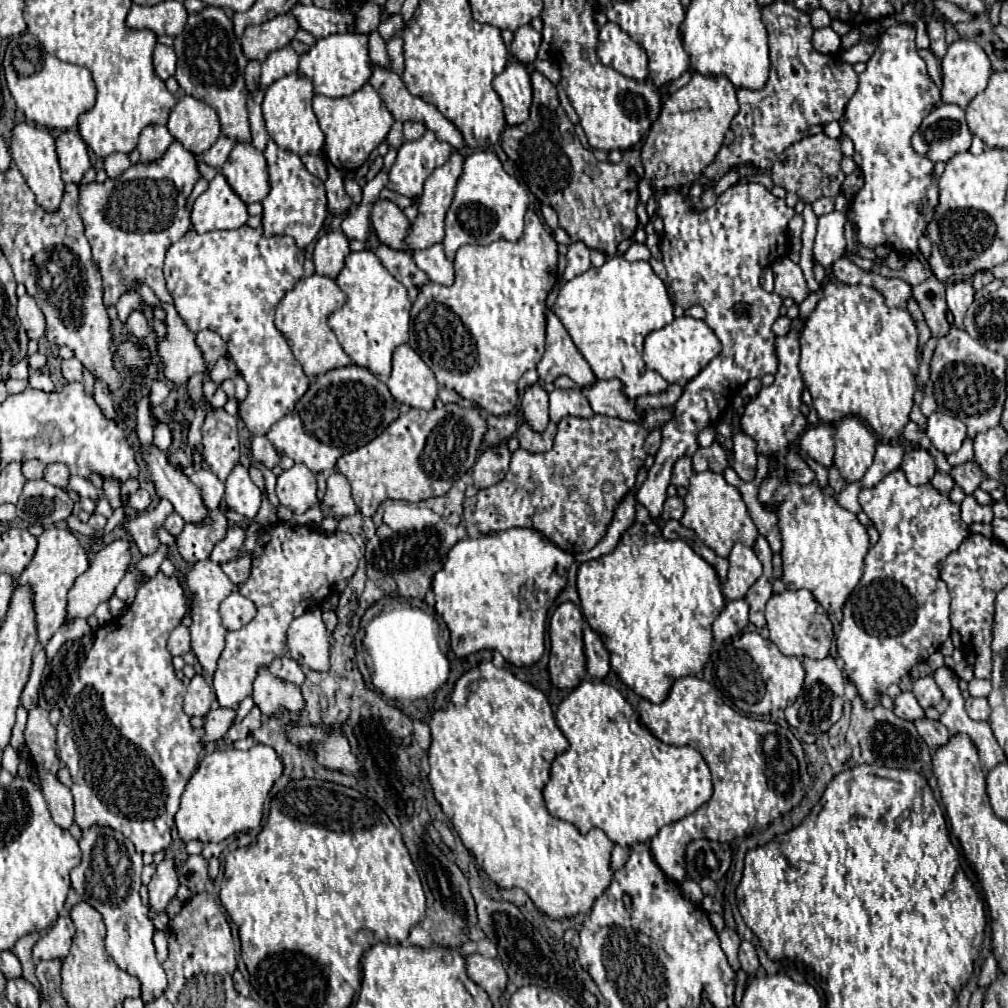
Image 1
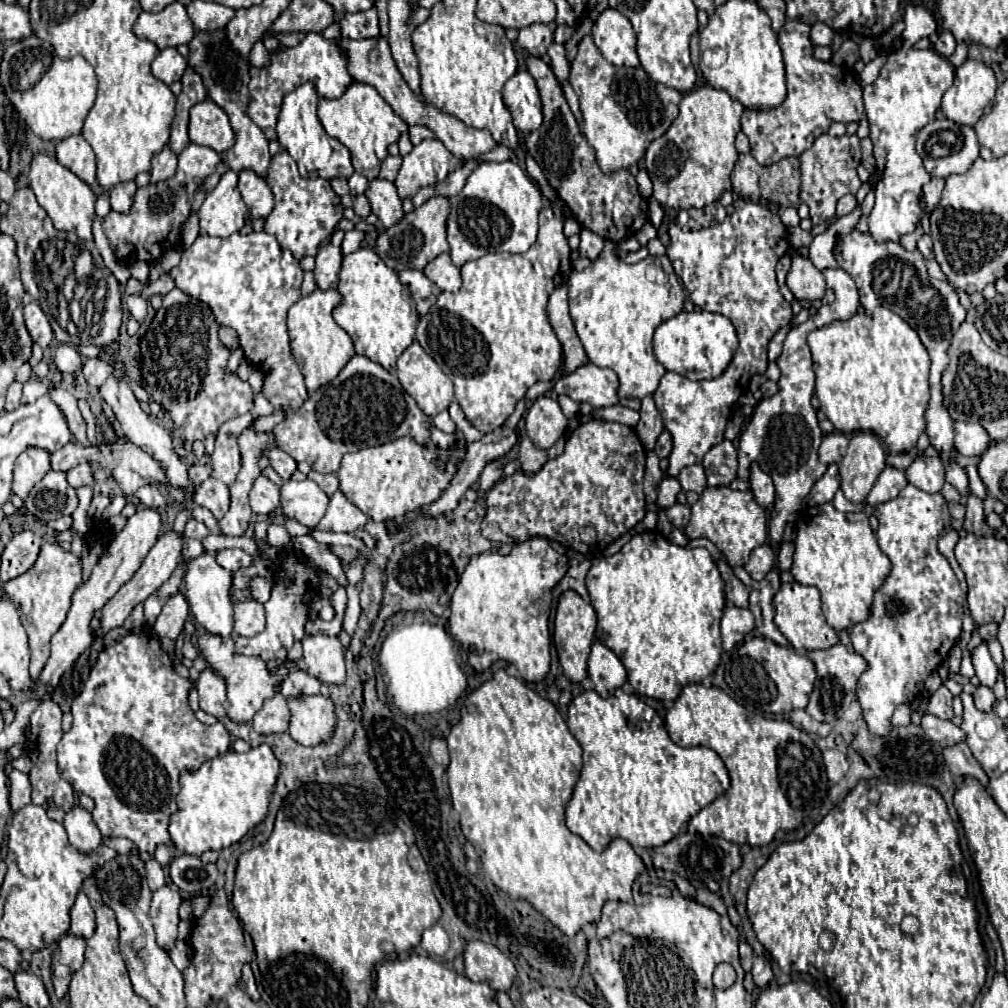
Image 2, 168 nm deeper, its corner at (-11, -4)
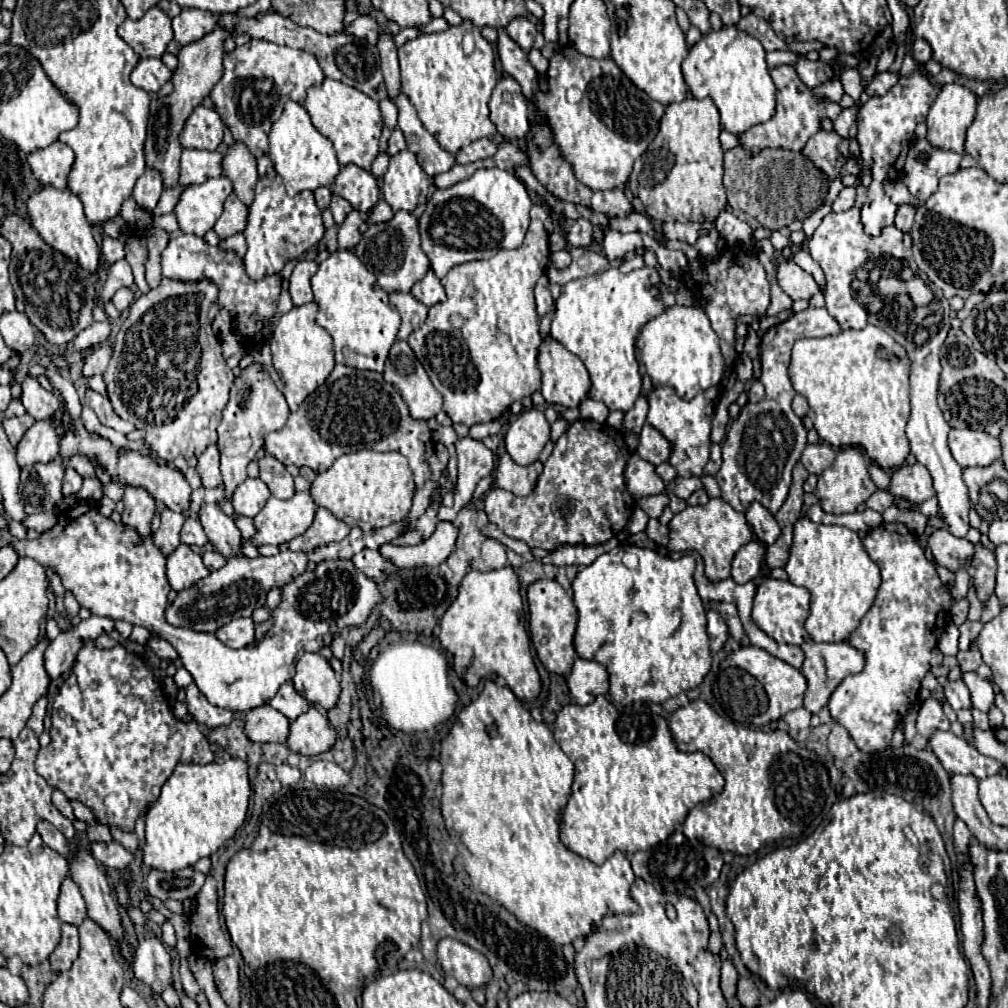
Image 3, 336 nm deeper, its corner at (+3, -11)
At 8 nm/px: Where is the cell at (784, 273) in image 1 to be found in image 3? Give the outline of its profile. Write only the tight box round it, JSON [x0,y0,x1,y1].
[777,259,819,301]

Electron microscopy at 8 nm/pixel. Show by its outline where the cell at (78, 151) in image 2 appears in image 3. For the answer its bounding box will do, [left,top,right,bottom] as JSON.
[27,141,75,189]

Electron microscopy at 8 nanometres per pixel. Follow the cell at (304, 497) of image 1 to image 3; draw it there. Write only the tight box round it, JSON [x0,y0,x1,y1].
[249,493,317,547]

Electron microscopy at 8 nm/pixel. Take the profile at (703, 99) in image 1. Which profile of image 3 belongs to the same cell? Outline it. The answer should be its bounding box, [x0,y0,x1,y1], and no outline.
[629,97,727,221]

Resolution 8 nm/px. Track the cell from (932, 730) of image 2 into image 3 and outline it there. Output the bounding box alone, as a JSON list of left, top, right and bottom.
[929,731,1001,779]

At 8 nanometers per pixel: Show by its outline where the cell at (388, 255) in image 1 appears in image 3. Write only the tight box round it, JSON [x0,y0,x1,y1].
[389,293,429,341]

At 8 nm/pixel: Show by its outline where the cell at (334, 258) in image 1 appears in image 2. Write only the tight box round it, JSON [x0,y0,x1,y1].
[315,244,343,290]

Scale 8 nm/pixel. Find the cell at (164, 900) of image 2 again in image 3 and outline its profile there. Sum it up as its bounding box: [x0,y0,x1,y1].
[133,935,171,997]

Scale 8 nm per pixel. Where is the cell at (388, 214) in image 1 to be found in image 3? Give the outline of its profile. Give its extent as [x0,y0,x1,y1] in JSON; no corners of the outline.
[333,165,379,213]

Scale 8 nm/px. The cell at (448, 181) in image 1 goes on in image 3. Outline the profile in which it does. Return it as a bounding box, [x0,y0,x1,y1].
[355,211,429,293]

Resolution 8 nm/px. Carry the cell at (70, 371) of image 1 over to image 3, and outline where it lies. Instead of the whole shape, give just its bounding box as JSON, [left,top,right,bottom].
[83,343,113,377]

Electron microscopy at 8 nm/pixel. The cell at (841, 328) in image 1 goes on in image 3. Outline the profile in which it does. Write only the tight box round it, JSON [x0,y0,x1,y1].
[789,325,909,471]

